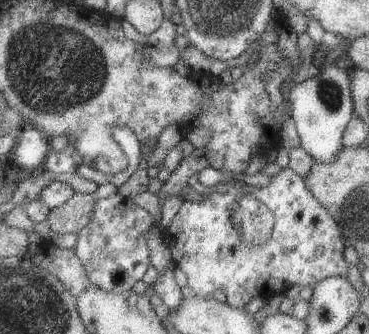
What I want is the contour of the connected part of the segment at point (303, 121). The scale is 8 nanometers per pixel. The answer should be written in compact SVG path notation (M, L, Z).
M328 64L318 73L291 88L288 98L290 116L295 121L301 148L317 162L331 164L337 152L344 147L341 138L353 117L352 73L337 64Z

